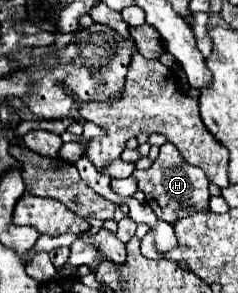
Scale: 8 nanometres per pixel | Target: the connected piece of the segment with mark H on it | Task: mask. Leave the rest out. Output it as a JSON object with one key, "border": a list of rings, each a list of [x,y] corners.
{"border":[[[166,143],[160,147],[160,155],[154,161],[154,165],[146,171],[134,171],[134,177],[138,179],[138,189],[146,193],[146,203],[152,207],[152,211],[158,215],[160,221],[166,221],[170,225],[176,225],[178,219],[188,217],[192,211],[184,211],[188,207],[196,211],[208,211],[208,179],[202,169],[188,165],[174,143]]]}

